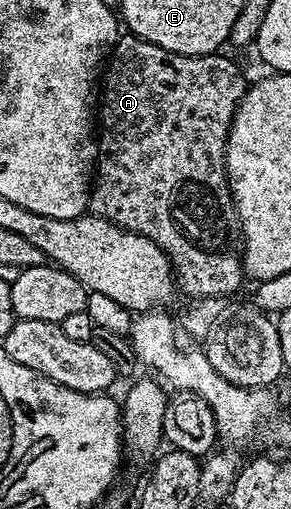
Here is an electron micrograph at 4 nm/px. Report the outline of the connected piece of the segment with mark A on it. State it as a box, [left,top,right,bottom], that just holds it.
[88,36,248,300]

